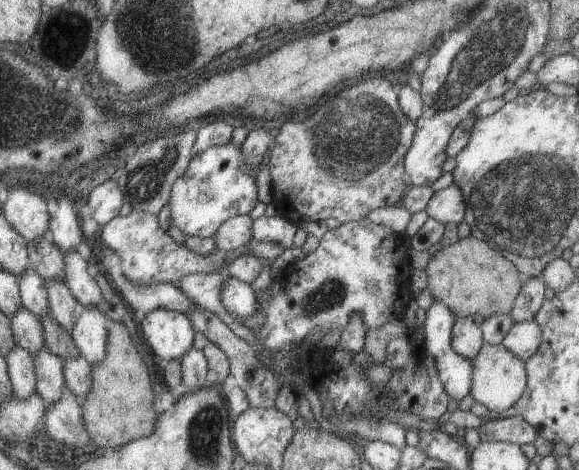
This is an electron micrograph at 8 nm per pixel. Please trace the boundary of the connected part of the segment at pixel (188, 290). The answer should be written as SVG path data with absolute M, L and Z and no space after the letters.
M225 272L212 274L191 273L183 275L176 286L189 301L215 313L228 327L236 319L227 313L219 299L219 291L223 287L226 276Z

